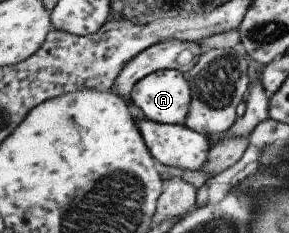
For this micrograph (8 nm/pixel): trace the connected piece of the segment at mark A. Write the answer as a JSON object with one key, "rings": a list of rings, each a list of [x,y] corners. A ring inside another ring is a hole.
{"rings":[[[162,69],[136,83],[130,100],[143,112],[144,117],[159,123],[185,124],[189,116],[193,98],[190,83],[186,75],[178,69]]]}

